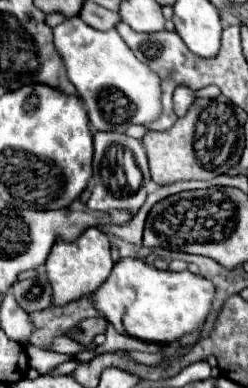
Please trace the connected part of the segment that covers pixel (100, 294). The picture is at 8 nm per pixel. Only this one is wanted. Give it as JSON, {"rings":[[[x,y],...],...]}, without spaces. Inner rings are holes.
{"rings":[[[122,258],[114,264],[108,280],[92,294],[96,310],[120,332],[146,342],[172,344],[182,336],[198,332],[214,302],[216,288],[210,280],[184,272],[164,272],[136,258]]]}

